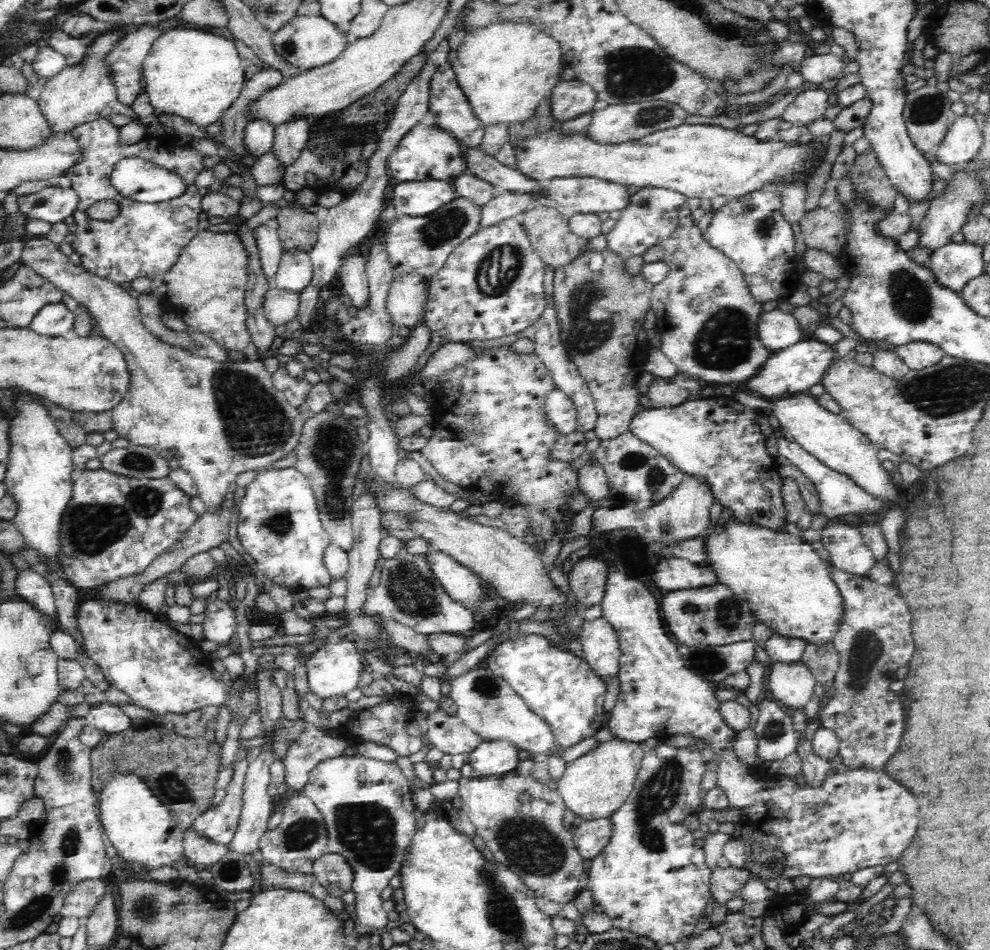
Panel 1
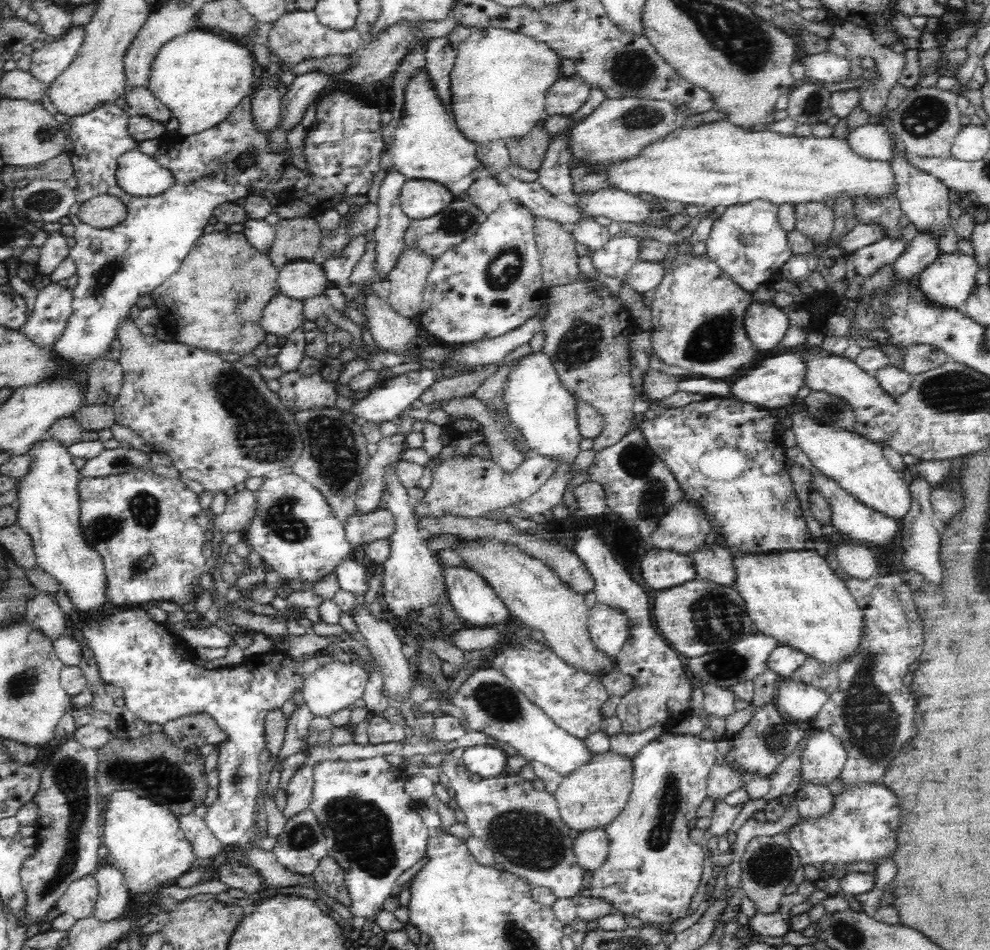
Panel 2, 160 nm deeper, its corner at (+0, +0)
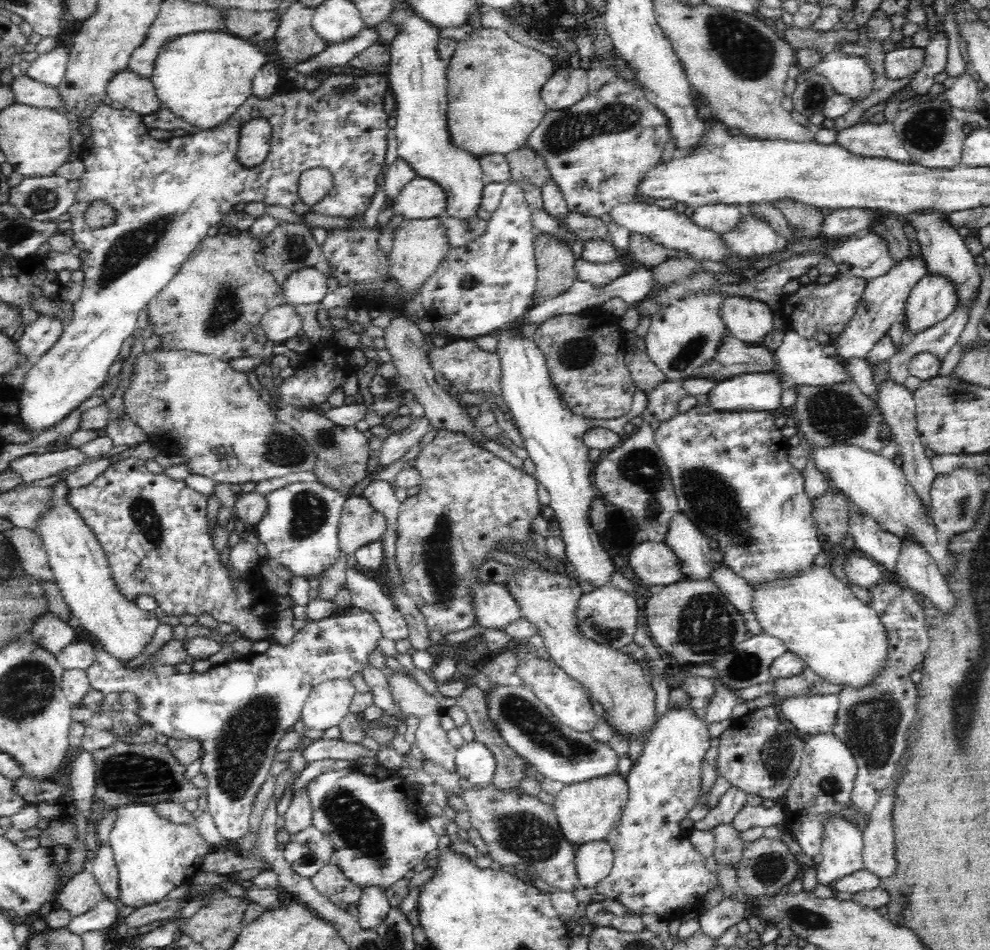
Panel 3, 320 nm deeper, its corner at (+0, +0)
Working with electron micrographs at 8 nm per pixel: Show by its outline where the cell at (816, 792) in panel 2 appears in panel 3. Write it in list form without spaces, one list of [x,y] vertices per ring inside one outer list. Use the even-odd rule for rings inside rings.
[[[838,812],[828,813],[822,820],[821,854],[823,859],[816,870],[822,886],[865,869],[862,850],[863,833]]]

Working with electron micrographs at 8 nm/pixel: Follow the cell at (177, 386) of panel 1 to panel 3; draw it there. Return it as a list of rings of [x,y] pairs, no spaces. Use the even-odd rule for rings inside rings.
[[[155,349],[141,352],[131,364],[128,388],[122,394],[123,414],[158,446],[162,455],[182,456],[189,474],[210,478],[214,484],[242,484],[281,477],[292,472],[308,474],[315,456],[312,447],[292,426],[278,419],[272,405],[248,384],[247,373],[230,367],[229,361],[191,350]]]

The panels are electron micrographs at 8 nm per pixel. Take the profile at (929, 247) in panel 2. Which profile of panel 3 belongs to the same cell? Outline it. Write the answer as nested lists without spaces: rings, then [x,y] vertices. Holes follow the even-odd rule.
[[[906,256],[882,276],[869,280],[864,287],[854,314],[847,320],[842,332],[835,340],[837,358],[848,362],[852,358],[864,359],[866,353],[872,350],[878,340],[890,331],[890,326],[901,319],[910,291],[914,285],[928,274],[928,263],[923,256]]]

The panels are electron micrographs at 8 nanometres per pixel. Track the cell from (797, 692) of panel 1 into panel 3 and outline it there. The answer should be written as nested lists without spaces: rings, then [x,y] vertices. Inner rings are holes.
[[[837,694],[789,696],[778,702],[784,716],[794,725],[794,731],[811,736],[830,734],[839,707]]]

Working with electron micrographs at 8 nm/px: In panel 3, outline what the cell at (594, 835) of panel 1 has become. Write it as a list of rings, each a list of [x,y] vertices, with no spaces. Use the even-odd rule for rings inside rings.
[[[607,839],[591,840],[578,845],[575,852],[580,887],[594,888],[613,866],[614,849]]]

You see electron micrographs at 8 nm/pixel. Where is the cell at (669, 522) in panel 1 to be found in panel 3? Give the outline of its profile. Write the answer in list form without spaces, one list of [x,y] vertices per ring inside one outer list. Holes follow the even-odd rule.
[[[682,511],[669,522],[664,544],[671,548],[682,563],[682,579],[708,579],[711,571],[711,538]]]

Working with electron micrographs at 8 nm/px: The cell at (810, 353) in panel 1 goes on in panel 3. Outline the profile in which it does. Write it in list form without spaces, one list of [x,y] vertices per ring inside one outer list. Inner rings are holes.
[[[772,371],[744,373],[718,381],[717,386],[703,400],[724,411],[776,410],[782,406],[782,383],[782,379],[778,379],[778,375]]]

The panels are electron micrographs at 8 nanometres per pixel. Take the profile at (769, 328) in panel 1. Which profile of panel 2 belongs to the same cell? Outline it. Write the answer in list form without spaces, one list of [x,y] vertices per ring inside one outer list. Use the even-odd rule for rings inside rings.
[[[753,301],[745,318],[746,333],[760,350],[780,347],[790,326],[788,316],[773,303]]]

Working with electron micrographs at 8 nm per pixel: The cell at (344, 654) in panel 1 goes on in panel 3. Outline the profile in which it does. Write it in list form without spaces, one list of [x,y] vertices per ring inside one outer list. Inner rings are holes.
[[[351,678],[319,681],[311,688],[300,719],[306,729],[326,731],[338,727],[342,718],[349,713],[356,694],[356,686]]]

